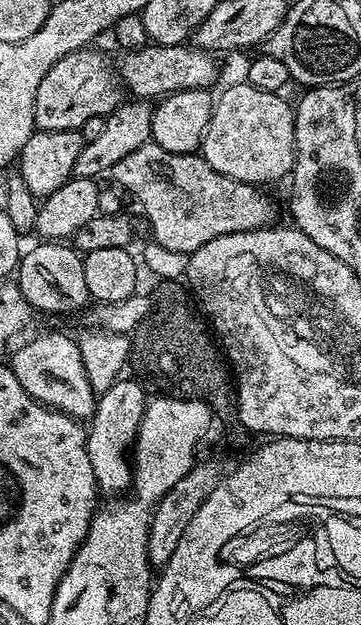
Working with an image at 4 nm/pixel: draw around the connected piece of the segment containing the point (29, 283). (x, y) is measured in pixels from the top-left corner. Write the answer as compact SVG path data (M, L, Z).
M38 242L34 249L27 251L22 259L18 262L18 271L16 273L16 283L18 289L24 294L24 298L30 304L35 313L51 312L52 315L58 316L61 312L78 312L85 304L91 303L88 294L88 285L84 279L84 262L82 261L83 253L77 248L66 242Z

